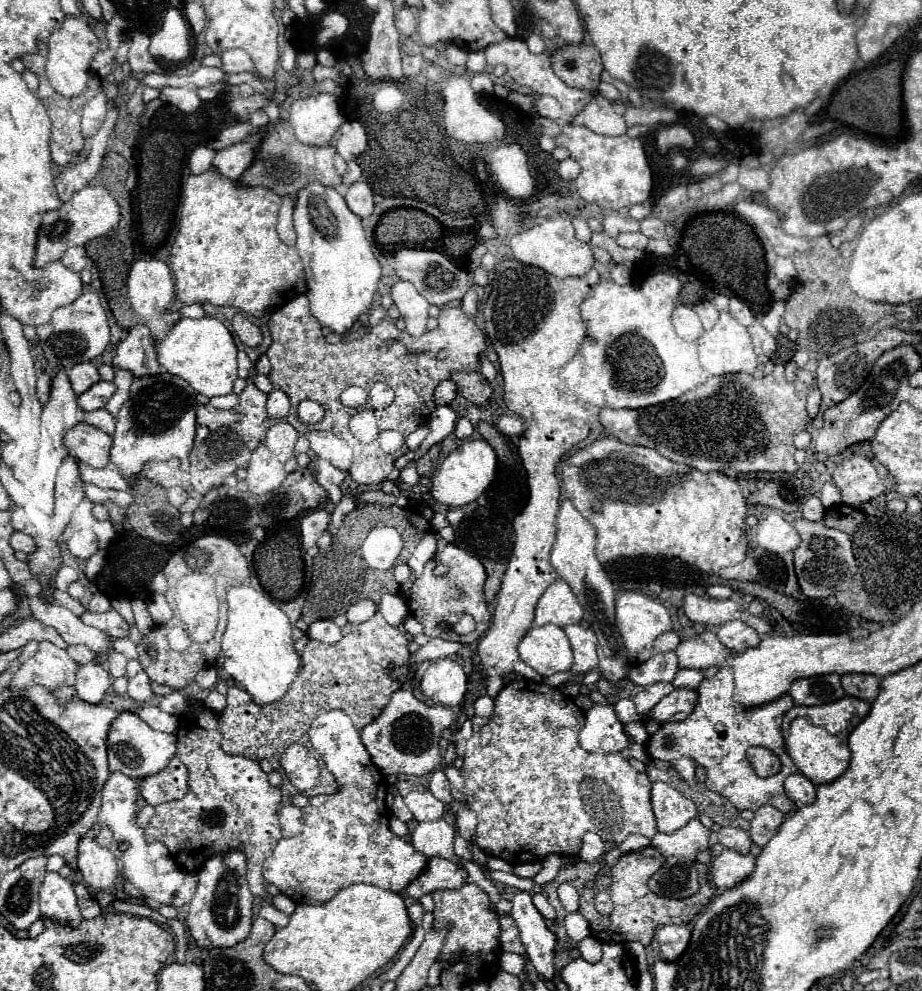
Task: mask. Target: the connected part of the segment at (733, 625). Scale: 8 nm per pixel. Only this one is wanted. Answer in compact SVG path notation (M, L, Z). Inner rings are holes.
M728 621L718 629L718 639L730 649L730 653L744 653L746 649L758 647L760 635L742 621Z

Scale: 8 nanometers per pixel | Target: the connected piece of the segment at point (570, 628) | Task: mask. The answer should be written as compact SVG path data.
M566 625L562 627L568 641L570 641L570 647L572 647L572 667L564 673L554 673L552 677L546 679L546 683L554 685L554 687L560 687L564 683L568 683L572 677L576 675L584 675L592 669L596 669L598 665L598 659L596 659L596 635L592 629L584 627L584 625Z

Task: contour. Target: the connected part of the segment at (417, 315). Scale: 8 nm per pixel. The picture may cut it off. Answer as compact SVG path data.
M398 281L390 291L400 315L406 321L406 331L414 337L420 337L426 331L428 307L430 303L406 281Z

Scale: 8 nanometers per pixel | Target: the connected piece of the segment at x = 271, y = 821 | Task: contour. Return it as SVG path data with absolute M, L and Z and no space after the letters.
M204 710L198 715L197 726L194 729L194 721L188 719L192 725L186 729L186 721L178 721L178 757L188 769L188 791L178 801L168 801L156 805L156 813L148 827L144 829L144 837L148 843L162 843L166 845L170 857L176 861L176 865L188 873L196 873L198 867L202 867L210 857L222 855L228 851L240 851L246 855L248 865L248 887L254 895L264 893L264 877L262 877L262 865L266 857L274 851L276 843L280 841L280 823L278 823L278 807L280 807L280 791L268 783L268 775L258 767L256 761L246 757L234 757L226 755L220 749L222 731L218 729L222 721L215 718L214 713Z

